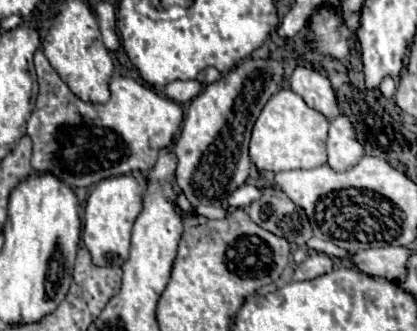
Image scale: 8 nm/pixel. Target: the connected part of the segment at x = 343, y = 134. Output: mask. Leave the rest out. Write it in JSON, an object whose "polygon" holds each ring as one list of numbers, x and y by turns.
{"polygon":[[338,116,328,132,328,164,344,172,364,156,364,148,356,140,356,132,346,116]]}

